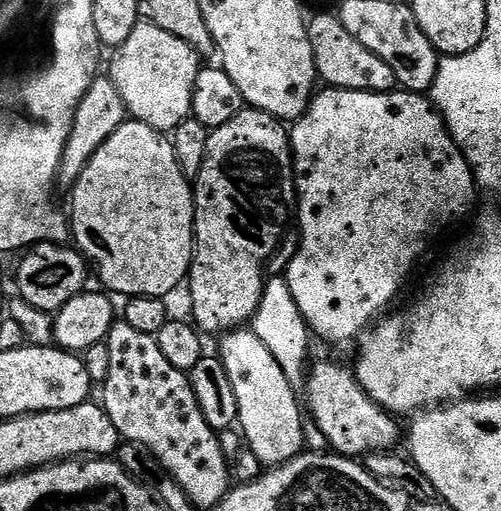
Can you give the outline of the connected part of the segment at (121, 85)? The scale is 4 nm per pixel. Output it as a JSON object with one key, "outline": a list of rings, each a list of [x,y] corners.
{"outline":[[[140,20],[137,23],[137,27],[133,27],[133,35],[129,35],[129,39],[125,39],[125,43],[118,46],[115,58],[111,61],[111,70],[109,70],[109,76],[111,82],[117,87],[117,91],[121,91],[121,99],[125,99],[125,107],[128,114],[134,120],[145,123],[149,127],[158,129],[160,131],[173,131],[182,121],[188,120],[191,117],[191,104],[193,103],[193,87],[197,83],[197,75],[201,68],[201,58],[198,53],[195,52],[193,47],[189,47],[189,43],[185,43],[185,39],[177,39],[177,35],[169,35],[169,31],[161,31],[161,27],[157,27],[151,21]]]}

